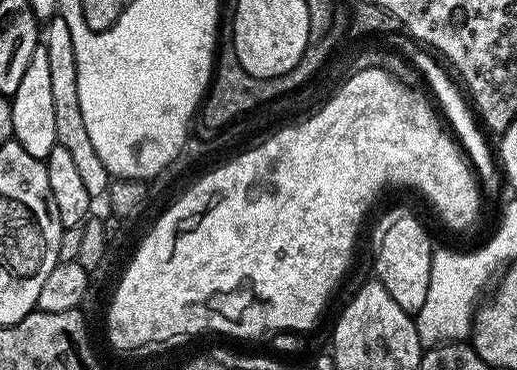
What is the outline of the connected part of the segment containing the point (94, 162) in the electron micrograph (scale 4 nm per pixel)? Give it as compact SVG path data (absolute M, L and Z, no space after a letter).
M52 17L45 23L45 46L49 53L49 78L53 88L53 122L57 129L57 146L71 154L85 189L93 197L106 196L113 177L101 165L97 149L93 149L93 140L85 130L85 117L81 117L81 97L77 97L77 57L73 53L73 37L69 37L69 25L58 17Z

